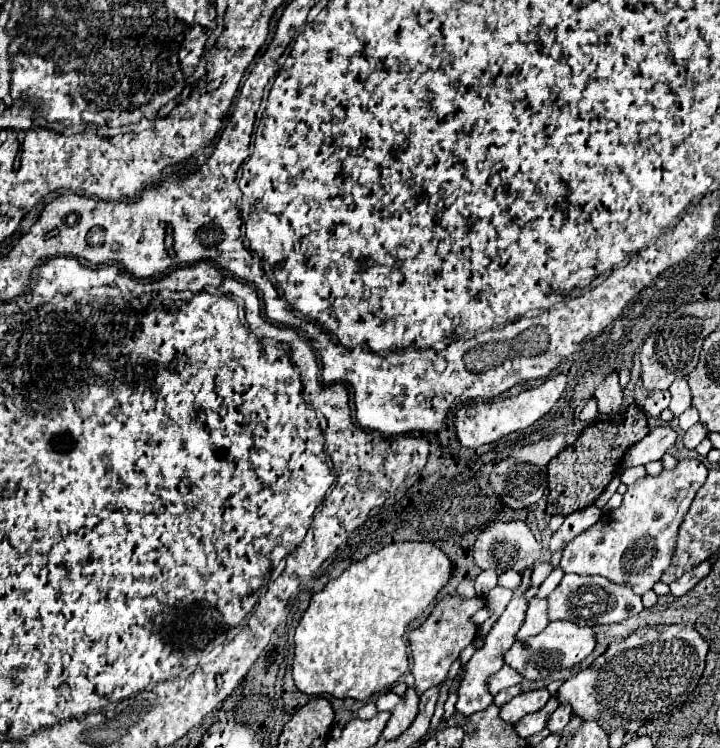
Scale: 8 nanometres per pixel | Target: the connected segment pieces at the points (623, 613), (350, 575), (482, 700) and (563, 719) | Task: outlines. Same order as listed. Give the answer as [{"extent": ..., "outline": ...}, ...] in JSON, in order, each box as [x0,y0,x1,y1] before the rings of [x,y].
[{"extent":[547,574,643,626],"outline":[[[567,574],[547,600],[549,600],[549,620],[569,620],[581,626],[615,624],[643,610],[641,596],[637,596],[627,584],[613,584],[603,576]]]},{"extent":[293,542,451,702],"outline":[[[401,542],[401,544],[391,544],[379,552],[373,552],[369,554],[363,562],[355,562],[351,564],[339,578],[331,580],[325,584],[325,588],[321,592],[315,592],[305,614],[301,616],[297,628],[295,628],[295,658],[293,658],[293,680],[295,680],[295,686],[299,692],[303,694],[309,694],[309,696],[321,696],[321,694],[329,694],[333,698],[353,698],[353,700],[361,700],[361,702],[367,702],[373,694],[381,694],[385,692],[389,686],[393,686],[405,672],[407,672],[407,628],[409,624],[419,618],[425,608],[435,600],[437,592],[447,584],[449,576],[451,576],[451,562],[449,558],[433,544],[429,542]]]},{"extent":[457,570,531,714],"outline":[[[523,570],[521,572],[521,584],[513,590],[513,598],[511,602],[507,604],[505,612],[497,618],[497,622],[493,624],[491,632],[487,634],[485,638],[485,644],[481,650],[477,650],[473,654],[473,658],[465,664],[463,668],[463,680],[461,680],[461,686],[459,686],[459,700],[457,700],[457,712],[461,714],[475,714],[475,712],[481,712],[485,708],[489,708],[493,704],[493,696],[489,694],[489,690],[485,688],[485,678],[489,678],[501,669],[503,666],[503,654],[513,646],[515,642],[515,634],[519,632],[523,620],[525,620],[525,612],[527,612],[527,600],[525,600],[525,592],[531,588],[531,570]]]},{"extent":[547,704,571,732],"outline":[[[561,704],[561,706],[549,716],[547,728],[549,728],[551,732],[561,732],[561,730],[567,726],[569,716],[571,716],[571,708],[569,708],[567,704]]]}]

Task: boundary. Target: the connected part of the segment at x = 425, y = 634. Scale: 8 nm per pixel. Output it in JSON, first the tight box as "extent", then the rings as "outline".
{"extent":[409,592,485,694],"outline":[[[457,592],[451,594],[451,596],[443,596],[435,604],[433,612],[425,618],[425,622],[409,632],[409,650],[411,650],[411,656],[413,656],[411,672],[415,676],[417,694],[423,694],[425,690],[445,682],[447,672],[449,672],[455,656],[459,656],[459,652],[463,648],[467,648],[475,640],[477,624],[473,624],[471,616],[477,610],[481,610],[483,606],[485,606],[485,598],[483,596],[463,598]]]}

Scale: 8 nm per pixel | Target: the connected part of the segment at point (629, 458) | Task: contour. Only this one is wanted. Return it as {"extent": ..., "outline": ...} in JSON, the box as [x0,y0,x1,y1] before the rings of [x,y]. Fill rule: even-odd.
{"extent":[615,426,677,476],"outline":[[[669,426],[655,428],[641,442],[633,444],[633,448],[627,450],[627,454],[623,456],[625,460],[621,460],[615,476],[623,474],[631,466],[645,466],[647,462],[659,460],[667,452],[667,448],[671,448],[675,444],[675,440],[677,440],[677,434]]]}

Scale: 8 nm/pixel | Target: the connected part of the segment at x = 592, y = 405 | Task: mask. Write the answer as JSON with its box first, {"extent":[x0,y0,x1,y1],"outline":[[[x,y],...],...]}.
{"extent":[581,396,599,424],"outline":[[[591,396],[591,400],[589,400],[589,402],[585,404],[585,408],[581,410],[581,422],[591,424],[591,422],[597,420],[597,416],[599,416],[599,412],[597,412],[597,400]]]}

